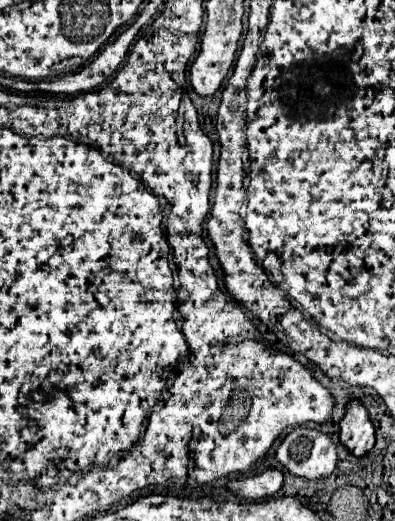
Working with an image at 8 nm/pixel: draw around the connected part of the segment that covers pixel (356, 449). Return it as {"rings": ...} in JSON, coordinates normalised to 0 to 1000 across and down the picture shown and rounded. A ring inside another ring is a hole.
{"rings":[[[911,768],[876,775],[876,795],[861,806],[861,848],[896,875],[922,875],[947,856],[947,818]]]}

